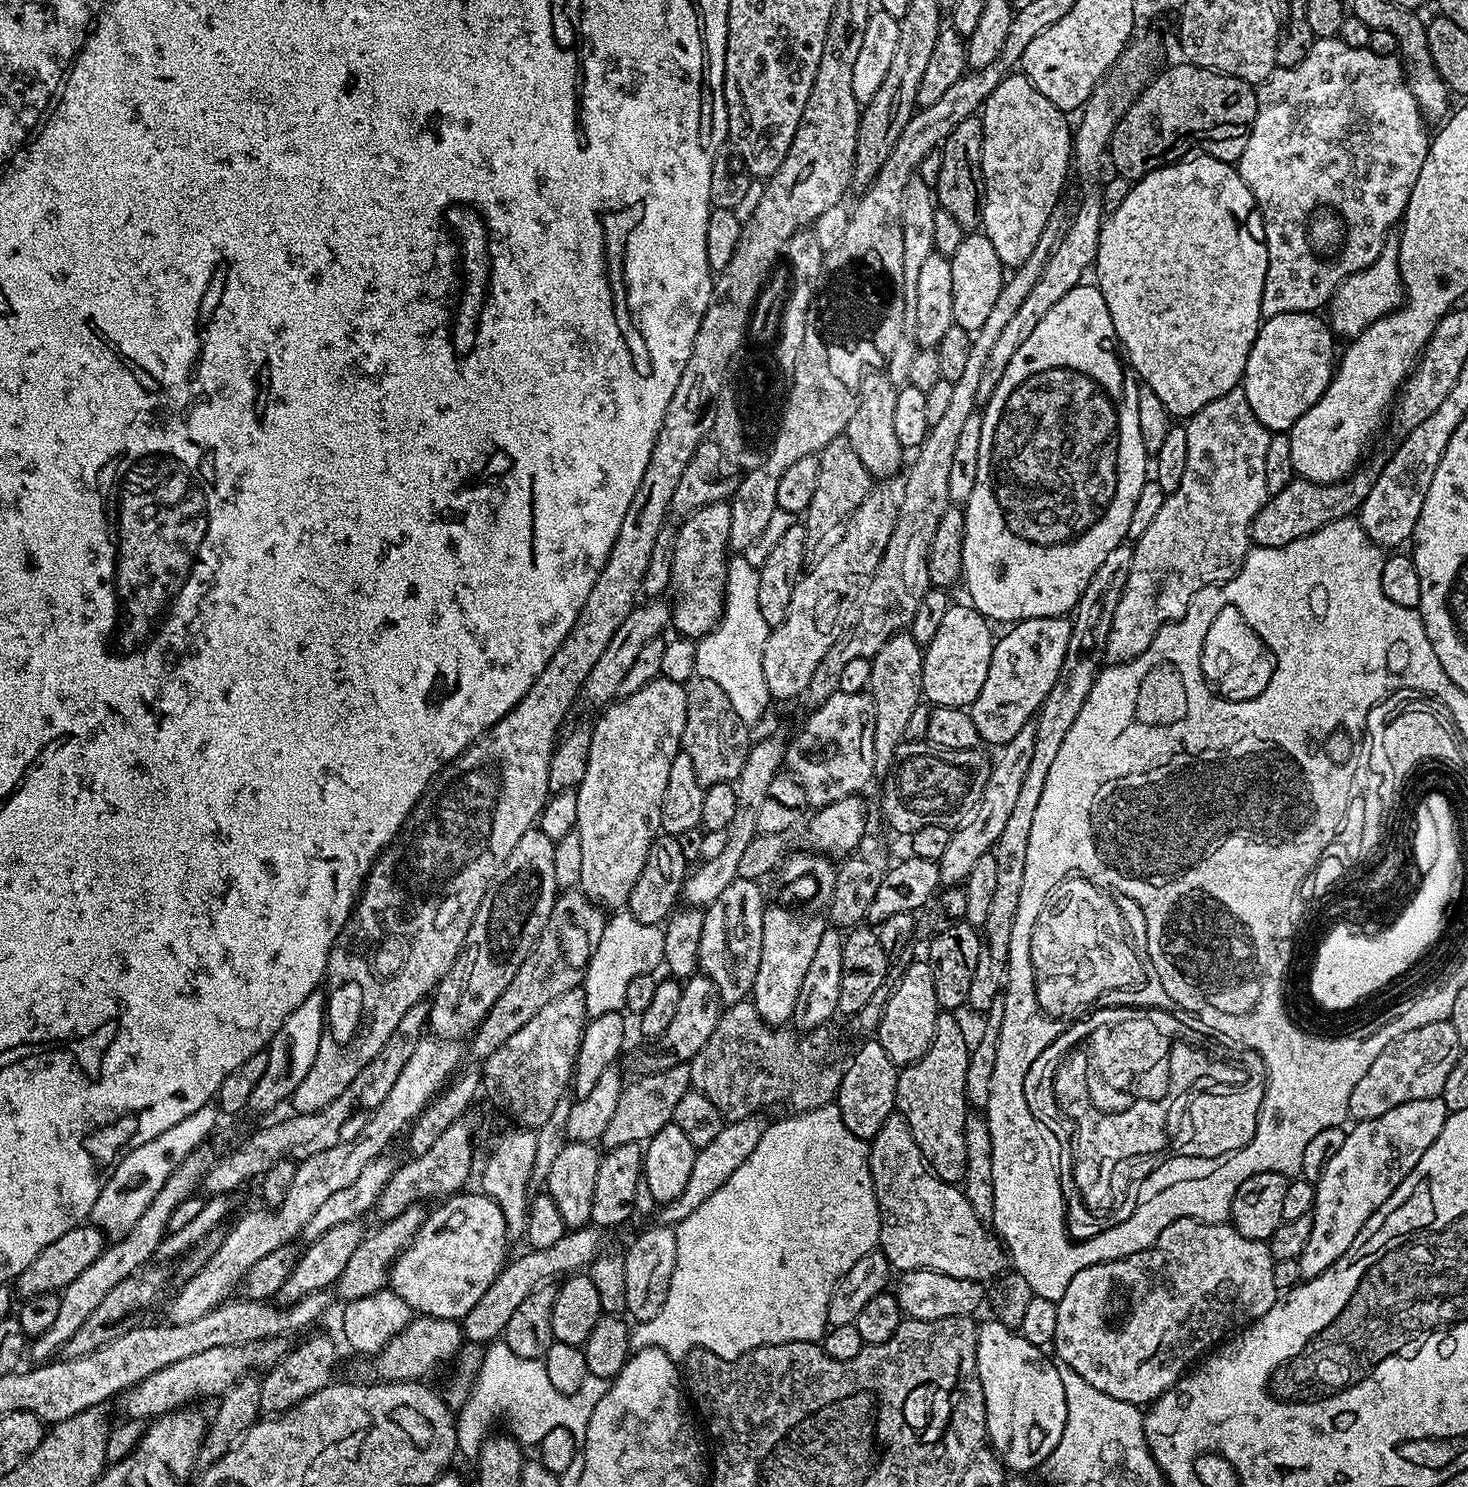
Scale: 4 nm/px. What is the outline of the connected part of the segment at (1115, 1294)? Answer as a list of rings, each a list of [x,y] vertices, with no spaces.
[[[1182,1218],[1178,1222],[1170,1222],[1170,1226],[1166,1226],[1166,1230],[1162,1230],[1162,1234],[1158,1234],[1156,1241],[1146,1250],[1138,1254],[1130,1254],[1121,1260],[1111,1260],[1105,1264],[1091,1264],[1089,1268],[1078,1270],[1078,1274],[1070,1278],[1070,1286],[1066,1286],[1066,1294],[1062,1294],[1062,1298],[1056,1305],[1058,1326],[1054,1341],[1054,1349],[1056,1348],[1057,1352],[1055,1355],[1073,1368],[1079,1376],[1086,1378],[1090,1386],[1102,1390],[1102,1394],[1110,1394],[1110,1398],[1118,1398],[1122,1402],[1130,1402],[1137,1406],[1148,1406],[1159,1400],[1165,1392],[1170,1391],[1178,1383],[1193,1367],[1192,1360],[1199,1361],[1205,1354],[1211,1353],[1225,1338],[1231,1337],[1237,1330],[1247,1328],[1249,1324],[1262,1318],[1262,1314],[1269,1312],[1278,1302],[1276,1295],[1278,1295],[1278,1289],[1274,1282],[1274,1257],[1271,1247],[1265,1241],[1251,1240],[1238,1234],[1238,1230],[1228,1222],[1207,1224],[1190,1218]]]

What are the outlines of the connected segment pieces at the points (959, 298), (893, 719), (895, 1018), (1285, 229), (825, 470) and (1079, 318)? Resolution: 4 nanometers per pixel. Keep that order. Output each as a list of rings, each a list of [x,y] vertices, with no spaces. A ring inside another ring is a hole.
[[[972,230],[967,233],[951,256],[952,273],[954,274],[954,314],[952,323],[962,326],[970,334],[976,334],[979,328],[984,328],[988,324],[988,319],[992,316],[992,311],[996,308],[996,303],[1000,300],[1000,291],[1004,288],[1004,272],[1006,266],[998,258],[998,253],[994,251],[994,245],[990,243],[990,238],[984,236],[983,231]]]
[[[901,630],[895,632],[870,661],[872,673],[868,688],[874,702],[874,750],[880,748],[880,752],[888,752],[888,748],[896,748],[907,737],[910,714],[914,714],[922,702],[920,671],[924,665],[924,653],[910,631]]]
[[[927,959],[916,960],[900,976],[900,985],[893,987],[888,993],[882,1011],[878,1016],[875,1039],[880,1041],[882,1050],[898,1066],[913,1064],[926,1054],[934,1038],[934,1026],[938,1005],[934,994],[934,974]]]
[[[1348,44],[1348,52],[1326,52],[1326,46],[1314,46],[1314,52],[1308,52],[1302,62],[1289,68],[1277,67],[1265,78],[1264,83],[1256,88],[1256,117],[1252,129],[1248,131],[1246,150],[1242,150],[1240,155],[1238,171],[1242,182],[1246,182],[1250,194],[1256,200],[1258,216],[1264,219],[1262,239],[1268,247],[1266,282],[1262,290],[1260,311],[1264,320],[1291,312],[1315,313],[1320,310],[1316,308],[1322,307],[1323,304],[1325,307],[1331,301],[1344,281],[1359,272],[1367,271],[1384,252],[1384,239],[1387,238],[1388,231],[1401,223],[1404,208],[1414,190],[1414,182],[1418,182],[1418,173],[1422,171],[1422,162],[1426,162],[1430,132],[1428,136],[1427,130],[1424,129],[1426,116],[1408,85],[1408,76],[1403,76],[1401,80],[1354,80],[1350,54],[1354,49],[1354,46]]]
[[[847,435],[835,436],[818,455],[818,486],[814,486],[814,498],[810,498],[810,506],[802,520],[808,532],[808,544],[812,546],[822,543],[823,540],[831,541],[841,531],[842,525],[864,501],[874,483],[874,477],[868,473],[871,472],[869,465],[864,464],[862,458],[858,458]]]
[[[1081,282],[1081,283],[1079,283],[1079,284],[1077,284],[1077,285],[1076,285],[1076,287],[1074,287],[1074,288],[1071,288],[1071,290],[1070,290],[1070,291],[1068,291],[1068,292],[1067,292],[1067,293],[1066,293],[1066,294],[1065,294],[1065,295],[1064,295],[1064,296],[1063,296],[1063,297],[1062,297],[1062,298],[1058,298],[1058,302],[1054,302],[1054,306],[1050,306],[1050,311],[1048,311],[1048,313],[1047,313],[1047,314],[1046,314],[1046,318],[1042,318],[1042,322],[1038,322],[1038,326],[1034,326],[1034,330],[1033,330],[1033,331],[1032,331],[1032,332],[1029,332],[1029,333],[1028,333],[1028,335],[1027,335],[1027,336],[1025,336],[1025,338],[1024,338],[1024,340],[1023,340],[1023,342],[1021,342],[1021,344],[1020,344],[1020,345],[1019,345],[1019,346],[1018,346],[1018,350],[1017,350],[1017,351],[1016,351],[1016,353],[1015,353],[1015,354],[1014,354],[1014,358],[1010,358],[1010,362],[1009,362],[1009,363],[1008,363],[1008,365],[1007,365],[1007,366],[1006,366],[1006,370],[1005,370],[1005,371],[1004,371],[1004,373],[1003,373],[1003,374],[1002,374],[1002,378],[1001,378],[1001,379],[1000,379],[1000,381],[999,381],[999,382],[998,382],[998,386],[997,386],[997,387],[996,387],[996,389],[995,389],[995,390],[994,390],[994,394],[993,394],[993,395],[992,395],[992,397],[991,397],[991,398],[989,398],[989,399],[988,399],[988,402],[987,402],[987,404],[985,404],[985,405],[983,405],[983,408],[982,408],[982,438],[981,438],[981,439],[980,439],[980,441],[979,441],[979,442],[978,442],[978,472],[977,472],[977,473],[976,473],[976,474],[974,474],[974,488],[973,488],[973,489],[972,489],[972,490],[970,490],[970,498],[969,498],[969,499],[968,499],[968,500],[967,500],[967,502],[966,502],[966,503],[965,503],[965,504],[964,504],[964,505],[963,505],[963,508],[962,508],[962,511],[963,511],[963,513],[964,513],[964,541],[963,541],[963,542],[962,542],[962,566],[963,566],[963,567],[964,567],[964,570],[963,570],[963,573],[962,573],[962,584],[965,584],[965,586],[966,586],[966,587],[968,587],[968,596],[969,596],[969,598],[968,598],[968,597],[967,597],[967,599],[968,599],[968,600],[969,600],[969,601],[970,601],[970,604],[971,604],[971,607],[973,607],[973,608],[975,608],[975,609],[976,609],[976,611],[977,611],[977,612],[979,612],[979,613],[980,613],[980,615],[981,615],[981,616],[983,616],[983,617],[985,617],[985,618],[987,618],[987,619],[988,619],[988,620],[989,620],[989,621],[992,621],[992,622],[995,622],[995,620],[1010,620],[1010,621],[1009,621],[1009,622],[1017,622],[1017,621],[1021,621],[1021,620],[1028,620],[1028,619],[1038,619],[1038,618],[1042,618],[1042,617],[1043,617],[1043,616],[1061,616],[1061,617],[1063,617],[1063,616],[1064,616],[1064,615],[1065,615],[1065,614],[1068,614],[1068,613],[1071,613],[1071,612],[1072,612],[1072,611],[1073,611],[1073,609],[1075,609],[1075,607],[1076,607],[1076,605],[1077,605],[1077,604],[1078,604],[1078,603],[1079,603],[1079,601],[1080,601],[1080,596],[1081,596],[1081,595],[1082,595],[1082,594],[1083,594],[1083,592],[1084,592],[1084,591],[1085,591],[1085,590],[1086,590],[1086,588],[1087,588],[1087,586],[1088,586],[1088,583],[1089,583],[1089,582],[1091,582],[1091,580],[1092,580],[1092,576],[1093,576],[1093,575],[1094,575],[1094,574],[1095,574],[1095,572],[1096,572],[1096,571],[1098,571],[1098,570],[1099,570],[1099,567],[1100,567],[1100,566],[1102,566],[1102,564],[1103,564],[1103,563],[1104,563],[1104,562],[1105,562],[1105,560],[1106,560],[1106,556],[1107,556],[1107,555],[1108,555],[1108,554],[1110,554],[1110,552],[1111,552],[1111,551],[1112,551],[1112,550],[1114,550],[1114,549],[1115,549],[1115,548],[1116,548],[1116,547],[1118,547],[1118,546],[1119,546],[1119,545],[1120,545],[1120,544],[1123,544],[1123,543],[1125,543],[1125,540],[1126,540],[1126,537],[1127,537],[1127,534],[1128,534],[1128,527],[1129,527],[1129,526],[1130,526],[1130,518],[1131,518],[1131,517],[1132,517],[1132,515],[1133,515],[1133,514],[1134,514],[1134,506],[1135,506],[1135,505],[1136,505],[1136,503],[1137,503],[1137,502],[1138,502],[1138,494],[1142,494],[1142,486],[1143,486],[1143,485],[1144,485],[1144,481],[1145,481],[1145,480],[1147,480],[1147,479],[1149,479],[1149,476],[1150,476],[1150,454],[1149,454],[1149,452],[1148,452],[1148,451],[1147,451],[1147,450],[1146,450],[1146,446],[1145,446],[1145,445],[1144,445],[1144,443],[1143,443],[1143,442],[1142,442],[1142,430],[1138,430],[1138,380],[1137,380],[1137,377],[1136,377],[1136,376],[1135,376],[1135,375],[1132,375],[1132,374],[1129,374],[1129,373],[1128,373],[1128,372],[1127,372],[1127,371],[1126,371],[1126,368],[1125,368],[1125,365],[1124,365],[1124,364],[1123,364],[1123,363],[1122,363],[1122,360],[1121,360],[1121,364],[1122,364],[1122,365],[1120,365],[1120,360],[1119,360],[1119,358],[1118,358],[1118,357],[1116,357],[1116,356],[1115,356],[1115,352],[1118,352],[1118,341],[1117,341],[1117,339],[1116,339],[1116,331],[1115,331],[1115,330],[1114,330],[1114,322],[1110,322],[1110,310],[1106,310],[1106,298],[1102,298],[1102,294],[1101,294],[1101,293],[1100,293],[1100,289],[1099,289],[1099,288],[1097,288],[1097,287],[1096,287],[1096,285],[1095,285],[1095,283],[1092,283],[1092,282]]]

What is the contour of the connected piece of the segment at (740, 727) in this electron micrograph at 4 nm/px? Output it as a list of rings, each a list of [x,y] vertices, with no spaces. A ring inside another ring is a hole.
[[[699,678],[693,679],[693,681],[693,684],[687,685],[688,701],[686,702],[686,726],[684,727],[682,751],[690,754],[690,762],[694,762],[694,774],[698,778],[701,788],[706,789],[719,784],[732,784],[739,781],[744,764],[748,761],[750,751],[749,725],[744,724],[742,718],[738,718],[734,706],[730,706],[730,698],[726,698],[726,693],[722,691],[722,686],[718,686],[718,682]]]

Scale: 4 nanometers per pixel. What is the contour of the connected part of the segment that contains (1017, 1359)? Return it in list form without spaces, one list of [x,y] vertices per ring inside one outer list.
[[[999,1322],[991,1323],[979,1325],[976,1348],[977,1374],[980,1375],[982,1394],[985,1395],[987,1443],[1001,1461],[1032,1458],[1032,1448],[1042,1448],[1050,1456],[1066,1426],[1066,1390],[1062,1390],[1062,1378],[1058,1378],[1053,1357],[1048,1357],[1041,1345],[1026,1342],[1019,1331]]]

